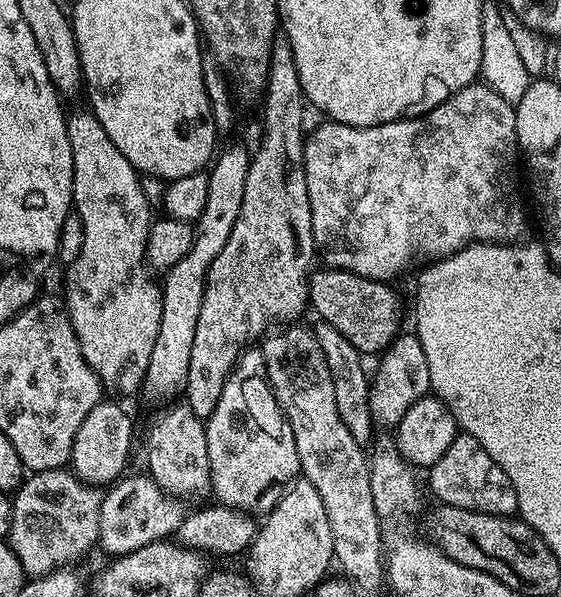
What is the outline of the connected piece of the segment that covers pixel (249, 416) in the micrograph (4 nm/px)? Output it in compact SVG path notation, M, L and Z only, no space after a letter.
M252 346L241 352L232 373L222 386L222 398L214 406L214 414L207 417L206 442L210 454L210 492L219 503L228 508L239 508L249 514L267 514L280 501L285 487L297 479L300 472L298 450L294 446L294 434L290 430L284 411L276 401L276 395L268 384L268 371L264 365L264 353L259 347Z

